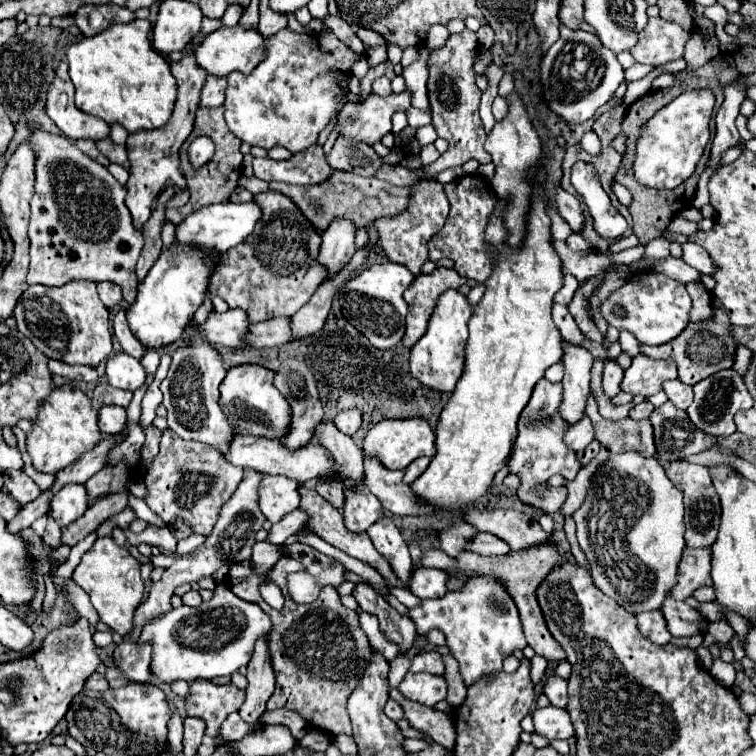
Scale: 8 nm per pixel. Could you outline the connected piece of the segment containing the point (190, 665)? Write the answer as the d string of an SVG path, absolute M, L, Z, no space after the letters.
M219 584L209 602L201 602L197 608L173 608L171 612L145 624L139 644L151 644L153 658L149 670L163 684L171 684L175 680L193 682L197 678L211 680L235 674L241 666L249 664L255 640L269 632L269 616L257 604L237 598L229 586Z

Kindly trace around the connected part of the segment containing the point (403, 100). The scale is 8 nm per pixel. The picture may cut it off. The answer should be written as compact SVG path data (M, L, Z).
M409 90L389 96L371 94L363 104L349 102L343 106L343 112L339 114L341 136L365 144L381 142L381 138L391 132L391 116L395 112L405 112L409 106Z

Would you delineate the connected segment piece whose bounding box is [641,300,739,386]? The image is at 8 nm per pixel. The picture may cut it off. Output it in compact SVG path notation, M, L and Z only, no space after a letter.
M713 300L713 318L701 320L701 322L689 322L687 328L677 338L673 338L671 342L661 344L661 346L641 346L641 352L649 358L673 360L677 364L677 370L679 370L679 380L693 386L699 380L733 366L735 350L739 344L731 336L731 330L733 330L733 326L729 322L729 316L721 308L721 302Z

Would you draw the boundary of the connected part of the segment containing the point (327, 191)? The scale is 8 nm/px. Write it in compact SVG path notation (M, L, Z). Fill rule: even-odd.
M335 172L333 182L317 184L317 186L293 186L285 182L269 182L269 190L281 192L283 196L291 198L319 234L323 234L325 228L335 218L351 220L359 230L363 226L369 226L379 216L393 216L405 210L405 202L409 202L409 188L411 186L399 188L377 178L363 178L363 176L349 174L349 172Z

